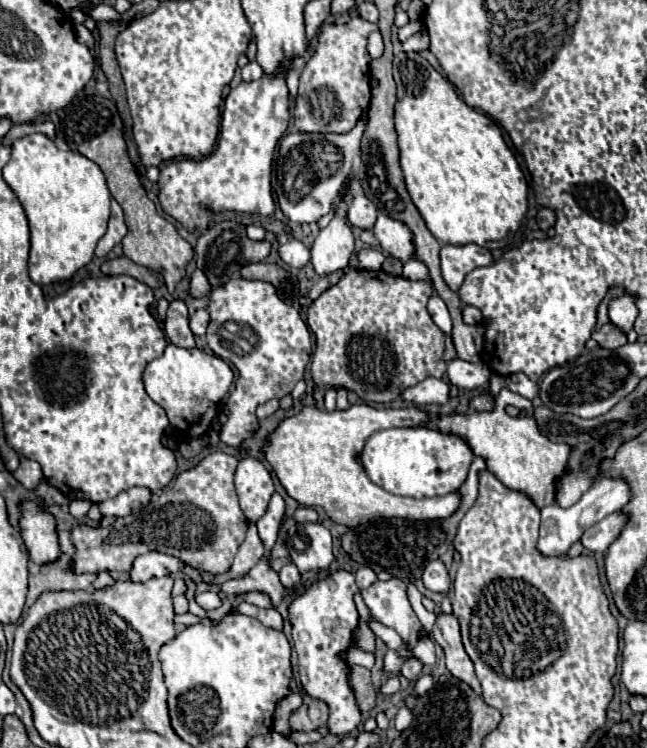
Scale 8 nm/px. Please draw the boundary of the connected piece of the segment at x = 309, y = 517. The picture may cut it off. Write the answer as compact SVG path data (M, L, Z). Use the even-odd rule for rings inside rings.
M299 506L293 514L293 518L297 522L317 522L319 520L319 514L315 508L309 508L309 506Z

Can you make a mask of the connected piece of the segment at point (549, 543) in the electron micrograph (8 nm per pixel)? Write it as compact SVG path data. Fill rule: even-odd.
M599 478L591 490L587 490L581 500L577 504L573 504L571 508L561 508L557 504L547 506L541 510L541 530L539 530L539 542L537 542L537 550L543 556L561 556L567 554L567 550L583 536L583 532L587 528L591 528L595 522L603 520L605 516L617 512L627 498L631 496L627 482L623 480L611 480L611 478Z

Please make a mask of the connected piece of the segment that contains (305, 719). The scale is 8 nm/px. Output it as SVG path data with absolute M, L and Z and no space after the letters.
M307 698L301 704L301 708L291 714L291 728L293 730L297 730L297 732L311 732L311 730L317 730L319 726L325 726L327 724L327 718L329 718L327 704L323 704L323 716L319 720L311 720L309 718L309 710L311 710L311 700Z

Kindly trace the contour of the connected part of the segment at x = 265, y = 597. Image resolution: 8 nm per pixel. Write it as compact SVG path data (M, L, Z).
M249 592L249 594L245 594L245 596L241 596L245 602L249 602L249 604L255 604L255 606L259 606L259 608L271 608L271 598L269 598L269 594L265 594L265 592Z

